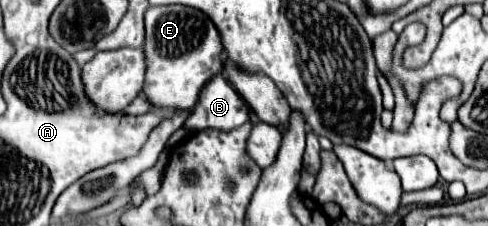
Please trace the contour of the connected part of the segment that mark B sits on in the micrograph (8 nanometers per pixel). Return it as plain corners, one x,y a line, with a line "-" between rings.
217,74
201,90
199,102
185,118
183,128
189,132
205,128
233,130
247,120
249,120
249,110
245,100
233,90
233,86
229,86
223,74

